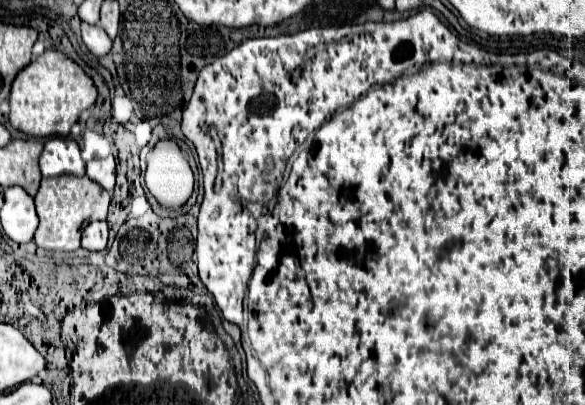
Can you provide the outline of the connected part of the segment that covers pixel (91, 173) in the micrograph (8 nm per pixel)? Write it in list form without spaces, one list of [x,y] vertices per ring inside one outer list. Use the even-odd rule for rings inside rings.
[[[112,156],[100,160],[90,160],[86,162],[86,176],[94,182],[98,182],[100,186],[104,186],[108,192],[114,190],[114,180],[116,180],[116,162]]]

